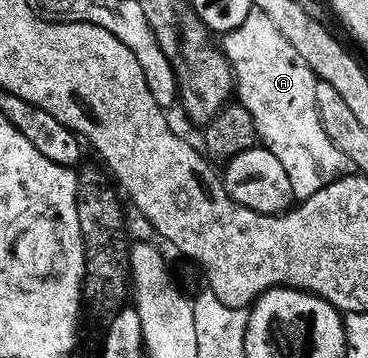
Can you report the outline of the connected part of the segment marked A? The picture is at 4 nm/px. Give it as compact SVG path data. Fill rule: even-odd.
M267 24L256 26L259 35L273 35L273 49L257 49L257 57L249 53L249 61L241 61L241 57L231 57L231 64L235 74L235 89L243 102L245 109L251 111L251 115L257 120L257 135L263 142L264 148L270 149L278 157L279 163L287 165L288 171L293 175L293 193L299 199L314 197L319 192L317 185L321 181L331 184L329 177L338 180L333 176L335 173L341 177L337 169L345 169L345 162L349 157L336 146L325 130L324 121L320 115L320 108L316 103L316 87L319 82L318 77L314 75L313 69L299 55L299 51L294 47L292 40L285 37L284 32L276 24Z

